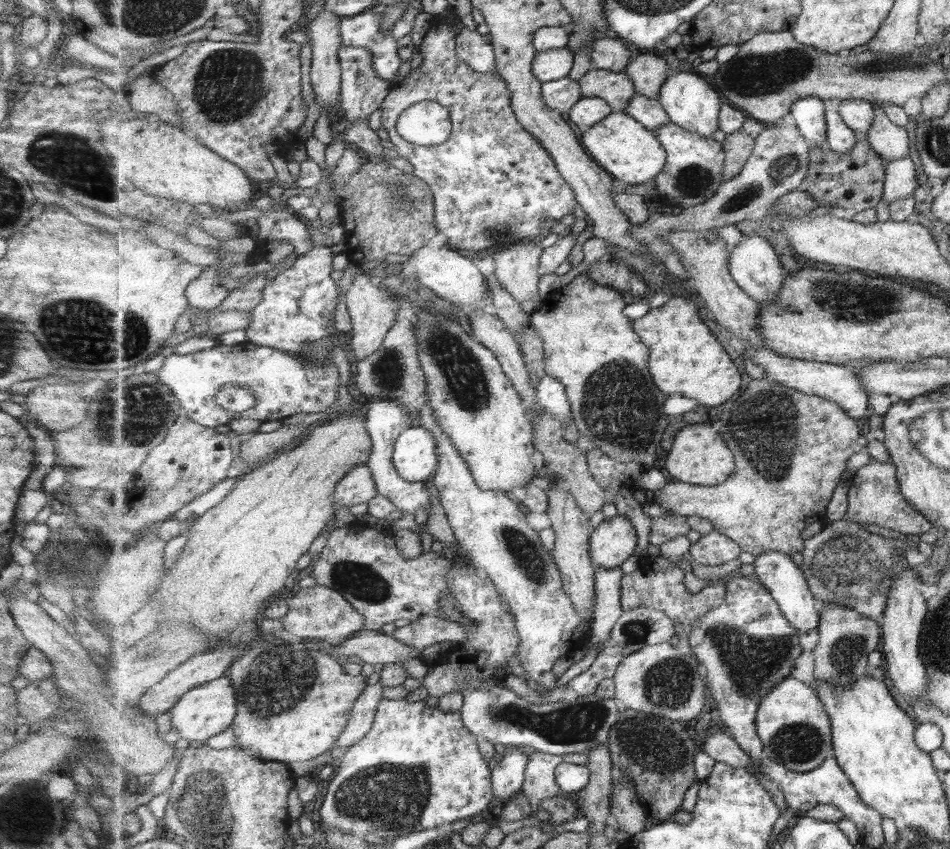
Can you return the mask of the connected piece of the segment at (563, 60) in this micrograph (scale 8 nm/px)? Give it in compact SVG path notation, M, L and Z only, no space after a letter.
M567 47L559 50L538 52L534 60L533 71L542 82L553 82L570 76L574 68L574 52Z

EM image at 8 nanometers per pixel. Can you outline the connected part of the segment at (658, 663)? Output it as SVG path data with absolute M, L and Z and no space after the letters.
M668 642L647 645L626 656L615 672L613 682L616 683L615 697L622 707L651 712L684 724L695 722L707 704L708 687L702 664L695 654L685 654Z

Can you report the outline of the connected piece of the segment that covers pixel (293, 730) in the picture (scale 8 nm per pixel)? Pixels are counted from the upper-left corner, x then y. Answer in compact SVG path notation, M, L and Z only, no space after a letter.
M278 633L270 640L265 639L265 636L261 635L260 638L250 642L247 650L235 659L235 662L227 672L227 677L233 680L233 686L235 690L237 690L239 700L238 713L231 726L236 736L236 742L239 745L238 748L241 750L252 750L255 752L257 758L264 761L284 762L287 764L291 762L309 762L309 760L313 760L313 758L317 758L317 756L321 756L327 751L330 751L331 748L335 746L335 743L339 741L339 737L342 736L343 731L347 728L349 716L353 714L353 708L355 708L361 693L367 692L370 689L367 685L367 678L365 678L365 676L349 676L349 674L345 674L345 670L343 670L343 666L341 665L342 664L337 662L335 656L327 652L323 653L316 648L308 647L303 643L300 637L295 645L287 643L287 640L280 638Z

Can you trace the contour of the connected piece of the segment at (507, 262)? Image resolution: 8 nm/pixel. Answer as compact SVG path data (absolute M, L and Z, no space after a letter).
M539 239L517 242L492 255L497 280L519 301L531 300L539 294L540 264L543 247Z

